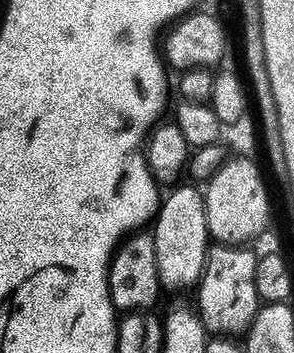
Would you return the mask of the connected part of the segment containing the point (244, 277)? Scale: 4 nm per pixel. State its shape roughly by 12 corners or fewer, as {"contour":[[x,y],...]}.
{"contour":[[216,245],[198,288],[209,336],[244,337],[262,306],[260,260]]}

